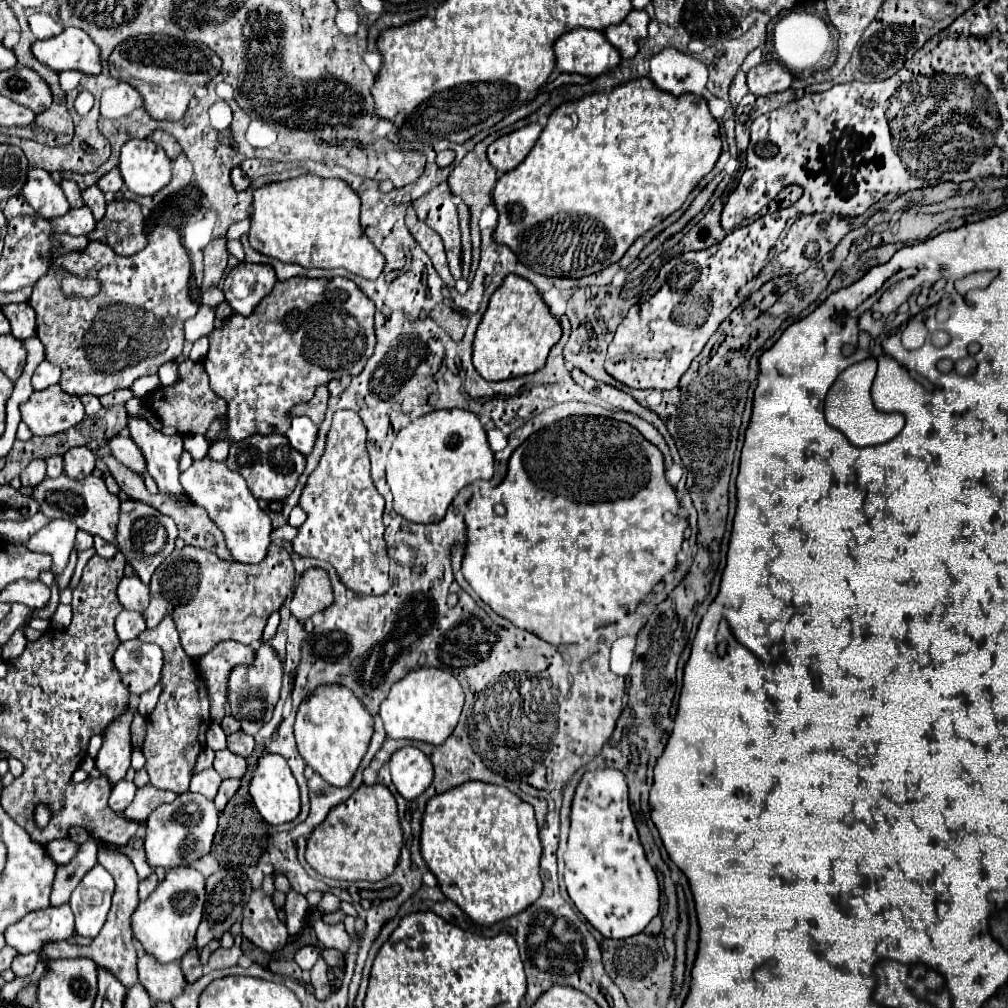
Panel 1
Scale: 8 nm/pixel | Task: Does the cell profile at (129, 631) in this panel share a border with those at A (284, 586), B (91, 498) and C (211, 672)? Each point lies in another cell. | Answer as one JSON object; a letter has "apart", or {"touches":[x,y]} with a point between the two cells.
{"A":{"touches":[144,620]},"B":"apart","C":"apart"}

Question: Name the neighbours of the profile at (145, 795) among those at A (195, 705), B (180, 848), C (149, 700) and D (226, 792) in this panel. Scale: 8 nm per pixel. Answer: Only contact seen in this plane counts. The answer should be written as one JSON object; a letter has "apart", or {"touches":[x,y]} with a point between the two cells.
{"A":{"touches":[162,789]},"B":{"touches":[158,806]},"C":"apart","D":"apart"}

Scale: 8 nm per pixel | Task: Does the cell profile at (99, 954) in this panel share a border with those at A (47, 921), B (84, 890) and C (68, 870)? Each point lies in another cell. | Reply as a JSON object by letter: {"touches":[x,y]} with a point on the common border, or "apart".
{"A":{"touches":[53,942]},"B":{"touches":[111,897]},"C":{"touches":[96,854]}}

